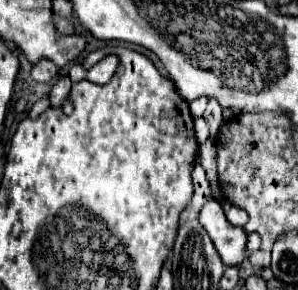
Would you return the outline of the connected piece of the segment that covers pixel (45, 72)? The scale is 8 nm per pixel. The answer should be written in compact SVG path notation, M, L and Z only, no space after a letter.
M42 59L32 69L32 79L34 81L40 81L40 83L50 83L56 75L58 75L58 67L54 63L50 63L48 59Z

